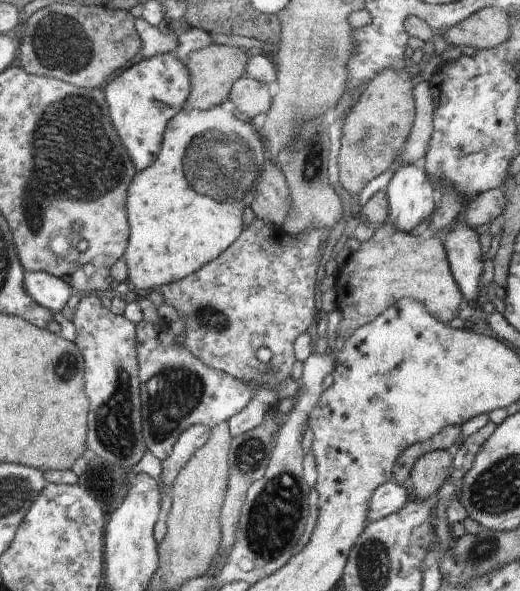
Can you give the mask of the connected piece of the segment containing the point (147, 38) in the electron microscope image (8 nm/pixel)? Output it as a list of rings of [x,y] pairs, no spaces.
[[[141,17],[134,19],[134,25],[142,40],[141,56],[137,56],[135,62],[151,58],[156,54],[173,53],[177,50],[179,41],[175,35],[162,34],[157,27]]]

